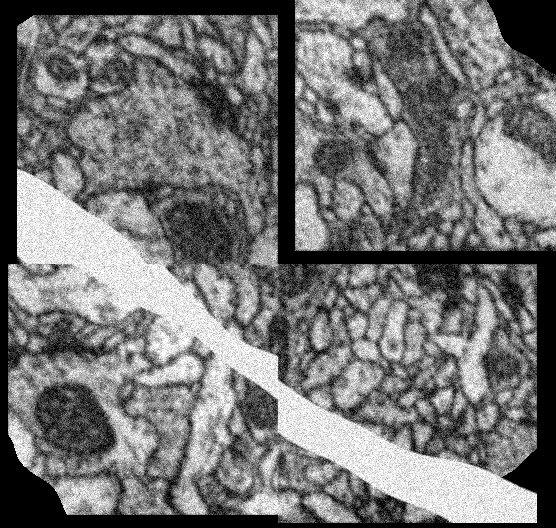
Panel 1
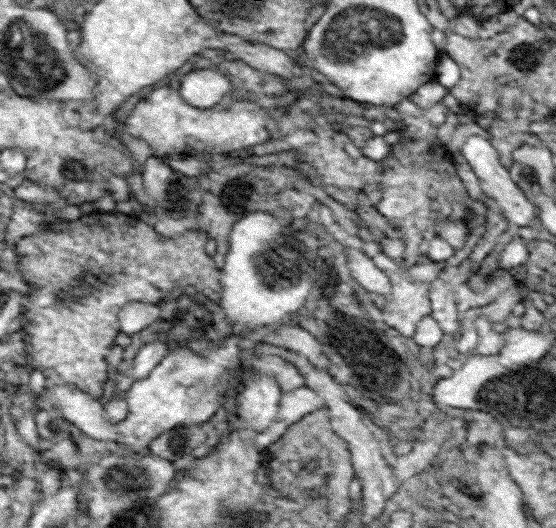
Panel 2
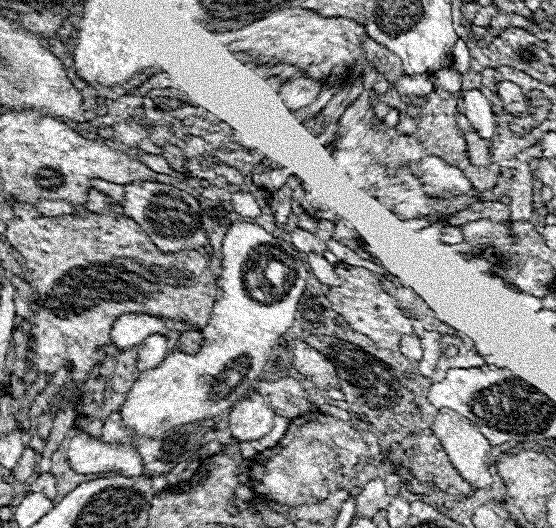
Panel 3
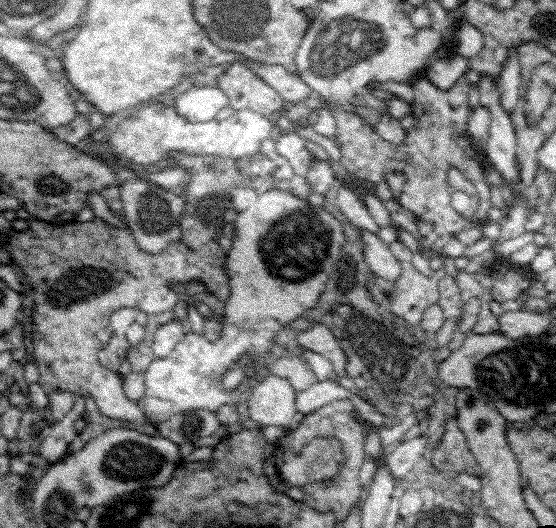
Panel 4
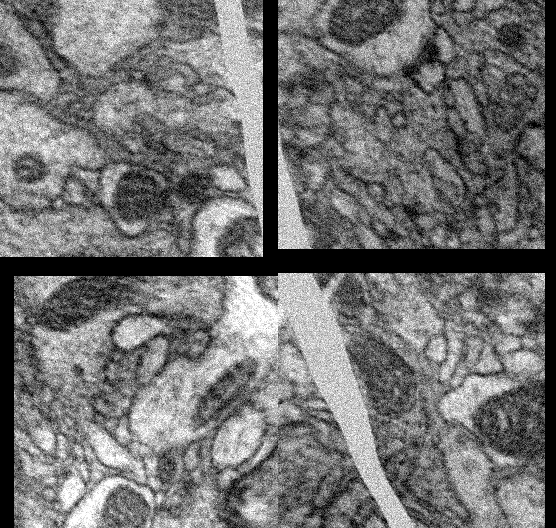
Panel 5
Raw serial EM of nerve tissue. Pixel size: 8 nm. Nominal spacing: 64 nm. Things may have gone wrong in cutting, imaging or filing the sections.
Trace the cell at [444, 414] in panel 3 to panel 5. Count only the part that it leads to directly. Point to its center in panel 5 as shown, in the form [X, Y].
[470, 471]

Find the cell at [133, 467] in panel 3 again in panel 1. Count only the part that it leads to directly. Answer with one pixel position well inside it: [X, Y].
[69, 179]

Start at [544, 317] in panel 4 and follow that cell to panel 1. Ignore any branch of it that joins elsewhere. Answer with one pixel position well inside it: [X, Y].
[334, 514]

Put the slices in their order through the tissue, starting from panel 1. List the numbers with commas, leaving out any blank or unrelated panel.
1, 2, 4, 5, 3

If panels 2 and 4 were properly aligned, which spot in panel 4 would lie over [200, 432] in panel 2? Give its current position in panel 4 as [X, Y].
[210, 420]

